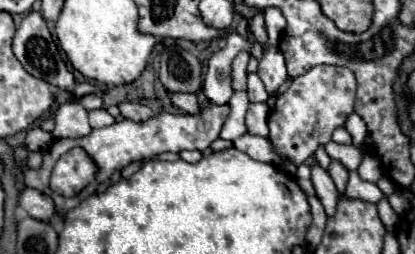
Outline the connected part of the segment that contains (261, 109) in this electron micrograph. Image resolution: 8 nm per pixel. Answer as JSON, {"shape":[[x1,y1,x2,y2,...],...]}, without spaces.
{"shape":[[250,104,246,112,248,134,268,138,268,114,270,114,270,108,266,104]]}

